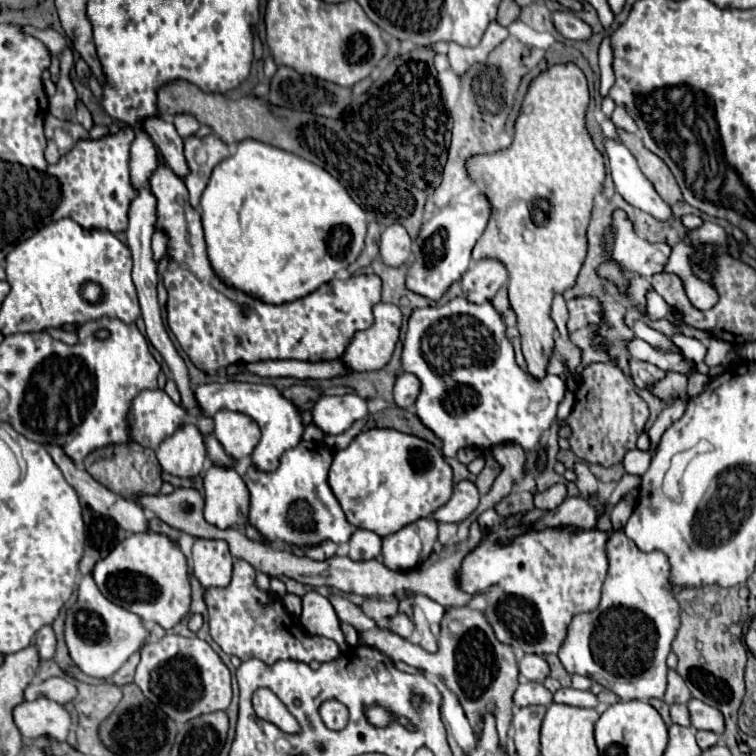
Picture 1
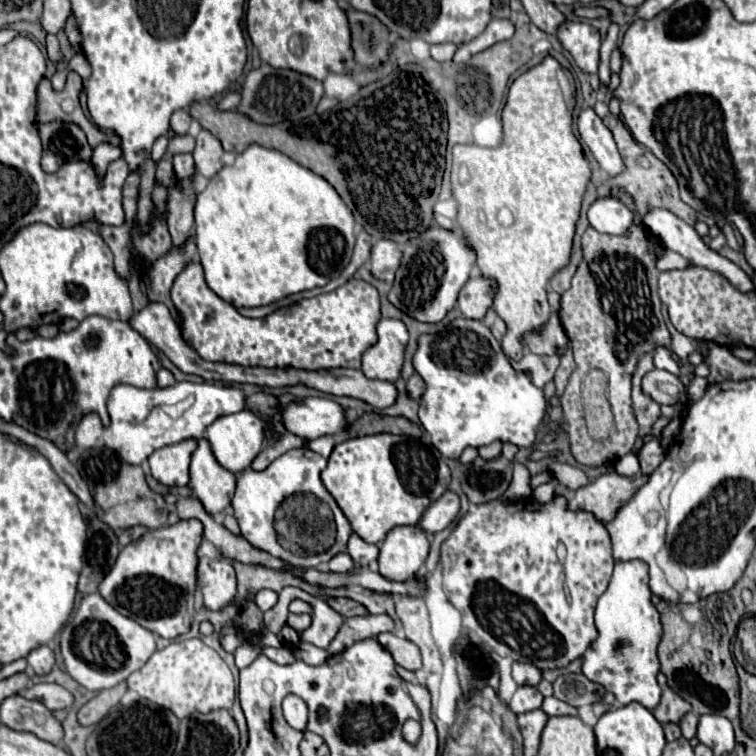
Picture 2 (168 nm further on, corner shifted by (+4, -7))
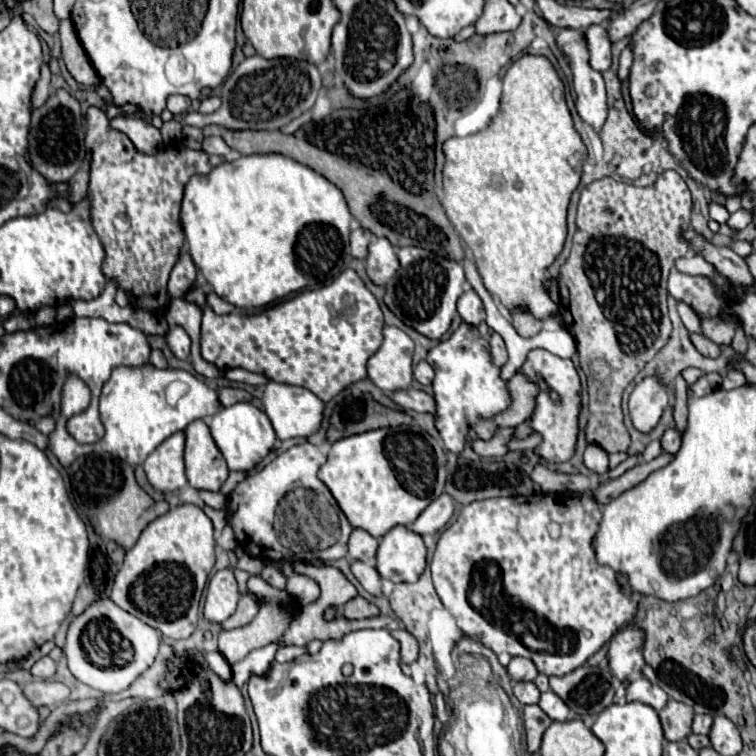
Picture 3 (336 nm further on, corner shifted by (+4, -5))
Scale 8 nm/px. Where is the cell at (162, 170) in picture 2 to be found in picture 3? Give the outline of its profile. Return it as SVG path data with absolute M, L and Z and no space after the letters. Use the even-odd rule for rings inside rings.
M88 108L86 124L86 150L92 156L88 182L90 222L106 252L106 258L102 262L102 274L108 280L114 280L122 290L126 290L128 300L134 308L142 308L150 314L162 314L170 302L166 290L168 276L184 250L184 232L180 226L180 202L184 186L190 176L208 174L214 166L226 162L226 158L206 154L204 150L190 150L182 140L166 144L154 154L142 154L124 132L118 132L110 126L110 118L100 108Z

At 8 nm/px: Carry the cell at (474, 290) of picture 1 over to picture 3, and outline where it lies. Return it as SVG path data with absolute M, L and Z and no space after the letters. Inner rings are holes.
M474 290L462 294L462 298L458 300L458 314L462 316L462 322L470 326L478 326L480 322L484 322L484 306Z

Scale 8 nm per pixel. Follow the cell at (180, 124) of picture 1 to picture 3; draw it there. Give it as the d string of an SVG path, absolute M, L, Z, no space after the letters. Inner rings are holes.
M174 94L172 98L168 98L168 106L166 106L172 114L184 114L190 108L190 98L182 96L182 94Z

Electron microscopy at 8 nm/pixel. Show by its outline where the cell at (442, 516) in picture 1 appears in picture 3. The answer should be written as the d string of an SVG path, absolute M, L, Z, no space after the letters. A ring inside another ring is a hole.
M444 492L416 518L416 522L410 528L420 536L434 534L448 524L452 514L454 514L454 500Z

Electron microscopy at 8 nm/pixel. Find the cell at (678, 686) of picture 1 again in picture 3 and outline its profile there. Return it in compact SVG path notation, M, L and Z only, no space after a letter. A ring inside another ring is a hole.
M668 700L666 708L660 712L660 722L664 728L666 740L672 740L672 742L686 740L686 736L692 732L692 718L694 718L694 712L690 706L676 700Z

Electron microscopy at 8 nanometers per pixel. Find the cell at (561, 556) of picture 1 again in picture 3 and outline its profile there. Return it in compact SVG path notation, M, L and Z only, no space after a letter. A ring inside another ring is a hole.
M584 492L584 494L578 494L578 496L534 494L530 498L526 498L526 496L497 497L472 502L468 506L464 506L462 512L458 514L456 522L440 534L440 540L438 540L438 546L436 546L436 552L432 556L432 564L430 564L430 568L432 568L432 582L434 582L434 588L436 588L436 594L442 600L442 604L446 606L446 610L452 614L452 618L456 620L460 630L470 634L470 636L478 636L496 654L508 652L512 656L528 658L528 660L532 660L536 664L538 672L542 672L546 676L564 676L564 674L570 674L572 670L582 666L590 656L594 656L604 644L608 644L610 638L616 634L616 630L620 630L628 622L632 622L632 618L638 612L640 594L624 592L622 586L616 580L616 572L610 566L600 566L596 562L596 558L594 558L592 538L594 538L594 534L598 530L598 524L600 524L600 504L594 500L592 492ZM550 522L558 522L558 526L560 526L560 536L558 538L550 536L550 532L548 532ZM478 584L482 586L482 598L484 598L482 608L474 608L470 604L470 594L472 594L474 586L478 586Z

